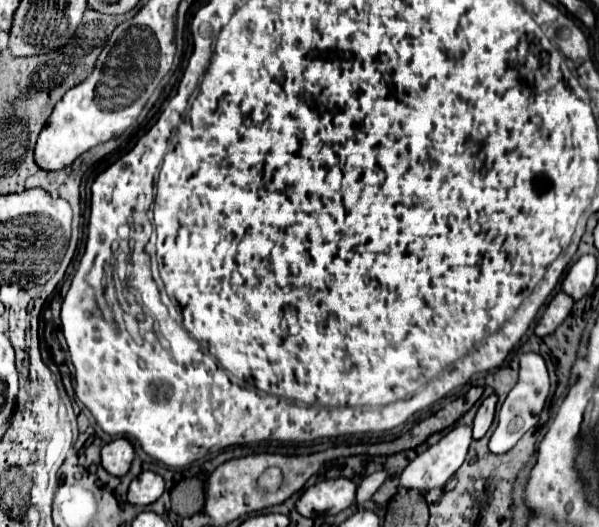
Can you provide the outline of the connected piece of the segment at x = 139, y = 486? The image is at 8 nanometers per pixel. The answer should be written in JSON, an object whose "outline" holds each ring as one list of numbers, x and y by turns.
{"outline":[[142,471,128,489,128,501,134,505,150,505,164,493,164,479,154,471]]}

